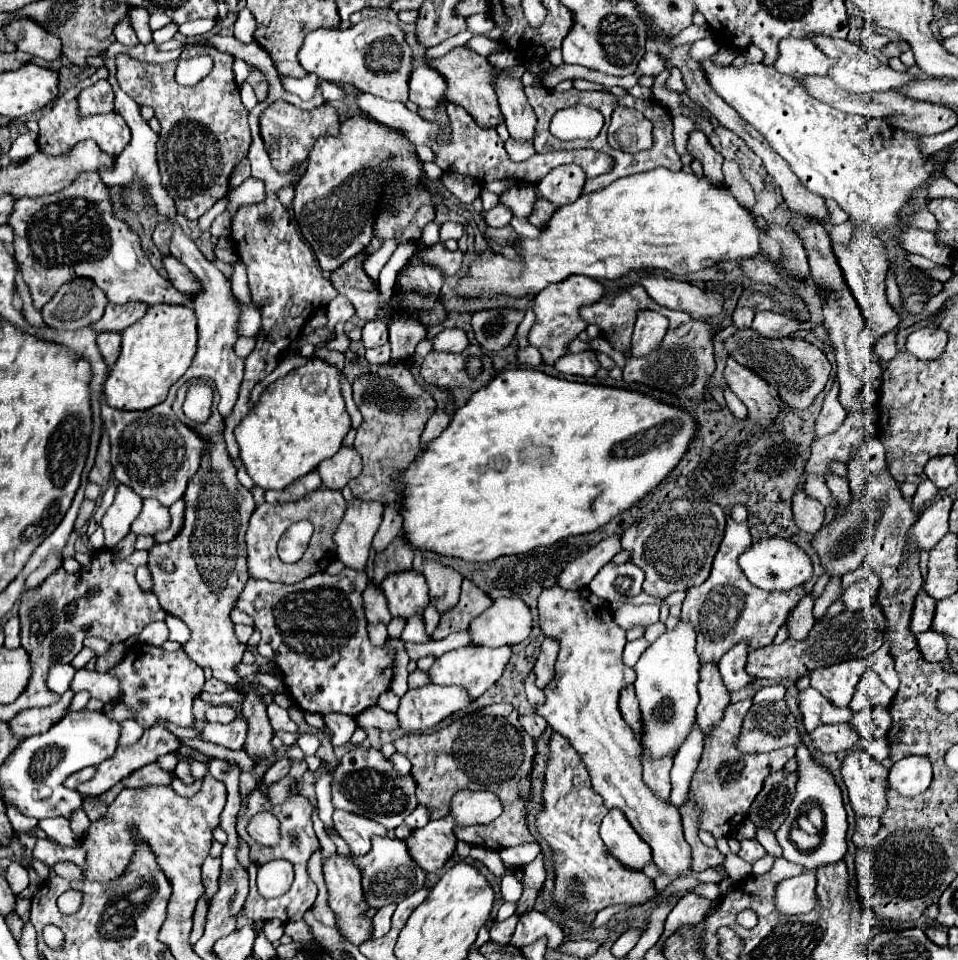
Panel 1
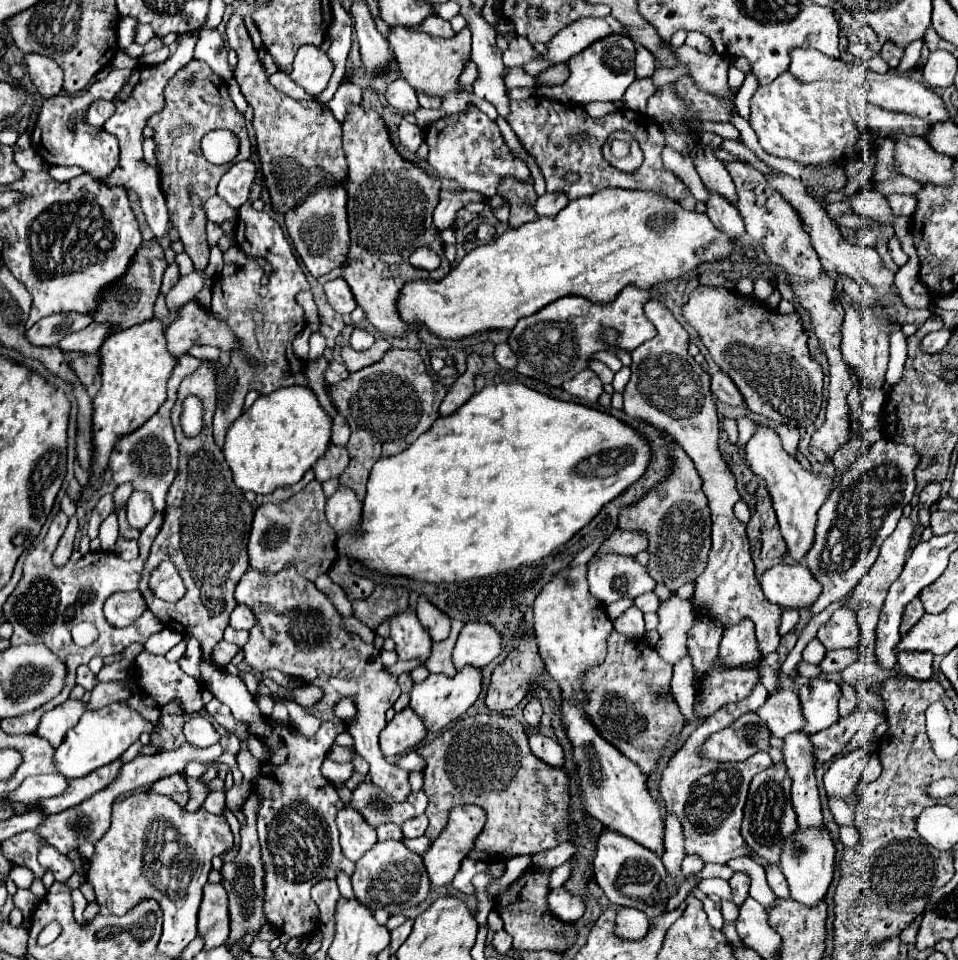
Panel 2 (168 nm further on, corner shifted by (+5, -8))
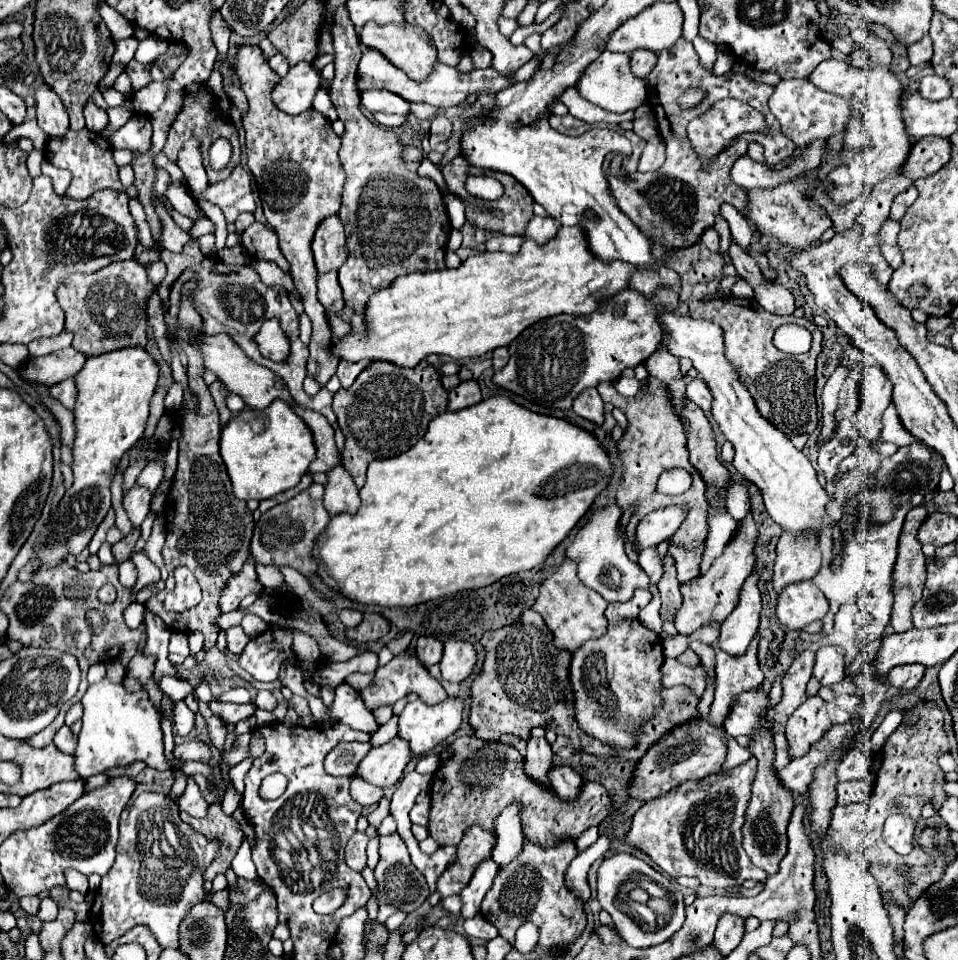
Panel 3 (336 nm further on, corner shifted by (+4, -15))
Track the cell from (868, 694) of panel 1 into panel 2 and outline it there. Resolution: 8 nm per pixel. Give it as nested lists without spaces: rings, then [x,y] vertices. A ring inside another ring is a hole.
[[[842,683],[840,689],[842,689],[842,697],[840,697],[840,715],[846,717],[846,715],[850,715],[850,713],[856,709],[856,705],[862,705],[862,701],[860,701],[860,697],[858,697],[854,685]]]

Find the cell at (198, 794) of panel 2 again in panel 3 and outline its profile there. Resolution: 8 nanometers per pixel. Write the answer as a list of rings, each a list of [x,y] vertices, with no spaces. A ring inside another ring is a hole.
[[[213,804],[209,806],[209,812],[203,820],[195,820],[187,814],[183,814],[183,820],[199,834],[211,838],[211,840],[217,840],[221,846],[219,846],[219,852],[215,856],[215,860],[207,866],[203,878],[205,880],[213,880],[217,874],[225,874],[231,866],[231,860],[235,858],[239,846],[243,844],[243,830],[239,828],[239,824],[225,816],[221,806],[219,804]]]

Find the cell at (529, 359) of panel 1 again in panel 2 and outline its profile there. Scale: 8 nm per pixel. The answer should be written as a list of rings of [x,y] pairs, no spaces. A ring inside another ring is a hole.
[[[508,343],[496,345],[494,357],[496,357],[496,361],[500,363],[500,367],[504,367],[504,369],[516,369],[516,365],[518,365],[518,359],[514,357],[514,351],[510,349]]]

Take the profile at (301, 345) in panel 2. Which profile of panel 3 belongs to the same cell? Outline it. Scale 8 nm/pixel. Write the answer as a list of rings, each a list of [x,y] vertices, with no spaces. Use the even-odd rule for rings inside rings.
[[[299,314],[299,338],[307,346],[311,338],[311,320],[305,314]]]

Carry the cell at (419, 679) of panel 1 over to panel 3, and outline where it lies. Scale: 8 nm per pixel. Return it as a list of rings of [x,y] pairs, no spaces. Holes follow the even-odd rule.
[[[393,716],[387,724],[379,726],[379,730],[371,736],[371,746],[381,746],[381,744],[387,744],[393,736],[395,736],[395,724],[397,724],[397,716]]]

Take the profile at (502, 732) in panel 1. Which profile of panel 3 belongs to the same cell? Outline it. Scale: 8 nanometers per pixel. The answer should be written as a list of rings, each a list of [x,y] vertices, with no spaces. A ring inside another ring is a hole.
[[[461,736],[449,748],[455,750],[455,756],[451,756],[451,760],[447,760],[447,764],[441,764],[441,768],[435,774],[433,786],[431,786],[429,834],[439,842],[439,846],[449,846],[449,844],[455,846],[463,838],[463,834],[465,834],[465,830],[469,826],[481,826],[481,828],[493,830],[495,816],[507,804],[511,804],[511,800],[519,800],[523,804],[523,812],[521,812],[523,830],[525,830],[527,838],[531,838],[537,844],[545,844],[545,842],[557,844],[559,840],[565,840],[565,838],[575,840],[589,826],[599,826],[611,812],[613,800],[609,798],[607,790],[601,784],[585,782],[579,800],[573,802],[573,804],[567,804],[565,800],[561,800],[553,790],[547,790],[547,788],[539,786],[535,780],[525,776],[523,756],[513,746],[507,746],[507,744],[501,744],[501,742],[483,742],[483,740],[475,738],[475,736]]]

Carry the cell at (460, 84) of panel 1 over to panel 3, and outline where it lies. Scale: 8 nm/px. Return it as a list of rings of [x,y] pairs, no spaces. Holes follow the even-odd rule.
[[[367,22],[361,32],[359,32],[359,42],[365,48],[381,52],[393,66],[401,68],[411,80],[425,80],[427,72],[431,72],[431,66],[437,62],[435,54],[435,44],[427,38],[427,32],[419,26],[411,24],[377,24],[377,22]]]

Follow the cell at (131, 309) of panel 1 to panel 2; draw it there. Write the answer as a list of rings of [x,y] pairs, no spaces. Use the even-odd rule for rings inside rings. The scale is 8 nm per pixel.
[[[90,323],[78,333],[68,333],[58,347],[62,351],[80,351],[80,353],[98,353],[106,337],[112,333],[112,323]]]

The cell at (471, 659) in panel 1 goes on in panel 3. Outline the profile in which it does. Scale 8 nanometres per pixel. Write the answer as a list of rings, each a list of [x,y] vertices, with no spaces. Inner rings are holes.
[[[447,698],[443,704],[427,706],[421,700],[409,702],[399,714],[399,732],[401,740],[409,742],[411,756],[419,758],[429,750],[437,748],[461,724],[463,702],[459,698]]]

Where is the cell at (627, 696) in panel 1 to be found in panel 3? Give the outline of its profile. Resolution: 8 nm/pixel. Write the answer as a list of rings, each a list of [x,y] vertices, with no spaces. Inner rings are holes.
[[[619,620],[617,624],[609,624],[607,632],[595,640],[587,640],[581,648],[575,650],[571,662],[571,684],[575,692],[575,716],[579,726],[595,736],[601,742],[613,746],[635,746],[635,732],[643,722],[647,722],[661,706],[663,700],[659,696],[661,686],[661,664],[663,664],[663,646],[659,634],[645,628],[639,620]]]

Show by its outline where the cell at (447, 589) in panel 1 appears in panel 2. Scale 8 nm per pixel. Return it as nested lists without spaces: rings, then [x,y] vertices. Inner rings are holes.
[[[426,595],[418,597],[418,619],[424,625],[424,629],[432,635],[432,641],[442,641],[448,637],[450,617],[436,605],[430,605]]]

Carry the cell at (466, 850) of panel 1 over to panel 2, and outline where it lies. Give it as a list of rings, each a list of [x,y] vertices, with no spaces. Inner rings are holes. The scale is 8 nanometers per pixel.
[[[554,889],[548,893],[548,907],[550,911],[562,919],[564,923],[574,923],[584,915],[584,901],[580,897],[574,897],[566,889]]]

